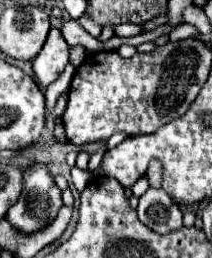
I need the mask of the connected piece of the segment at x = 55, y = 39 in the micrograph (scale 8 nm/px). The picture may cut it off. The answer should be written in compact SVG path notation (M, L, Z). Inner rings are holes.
M51 27L43 49L37 53L37 57L31 59L35 79L39 79L37 83L43 89L47 89L59 77L59 73L65 69L67 63L69 63L69 45L61 37L59 29Z

